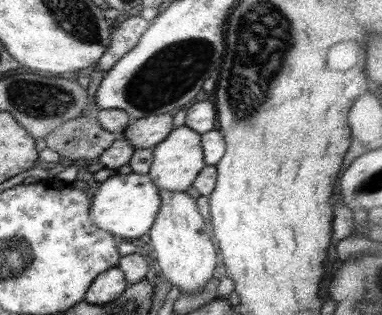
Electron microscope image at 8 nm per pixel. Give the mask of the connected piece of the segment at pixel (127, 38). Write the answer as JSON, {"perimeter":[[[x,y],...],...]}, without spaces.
{"perimeter":[[[132,16],[125,19],[112,33],[109,49],[97,62],[92,70],[97,69],[101,73],[107,73],[116,62],[121,60],[139,43],[141,35],[148,30],[152,21],[140,16]]]}

